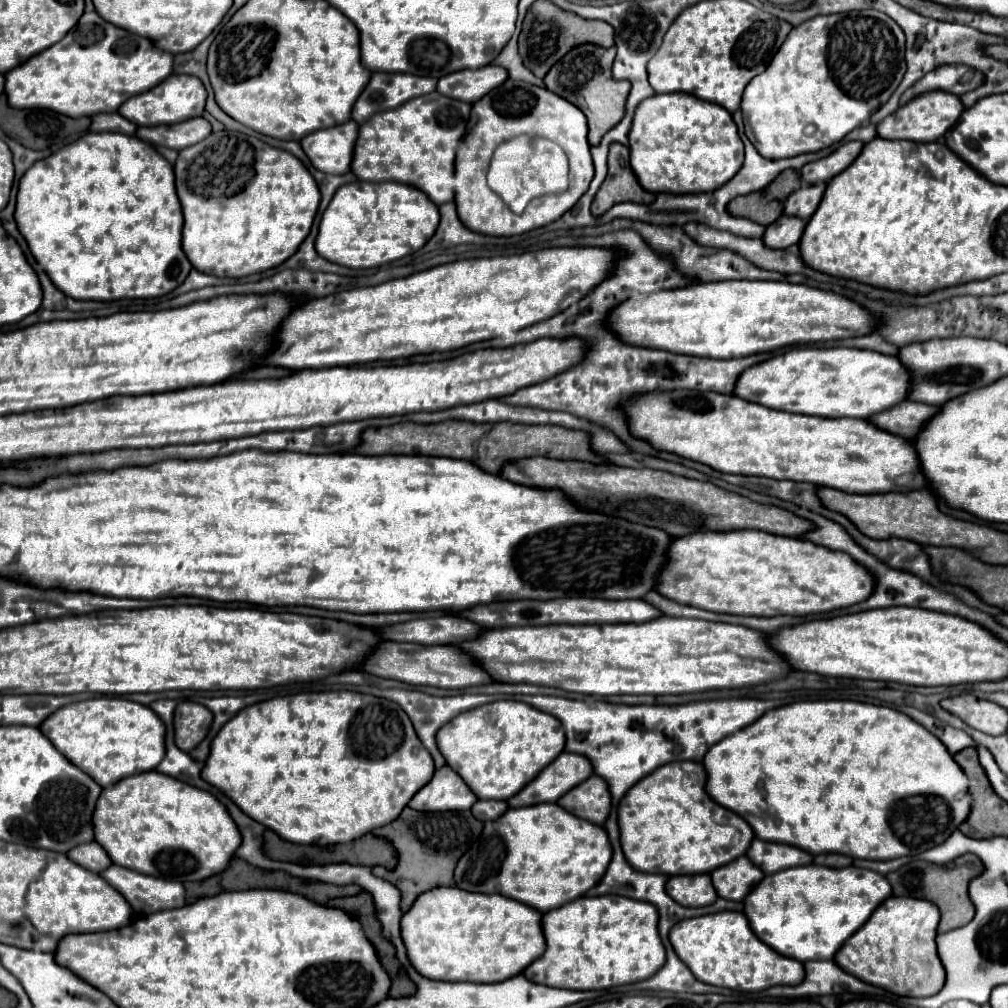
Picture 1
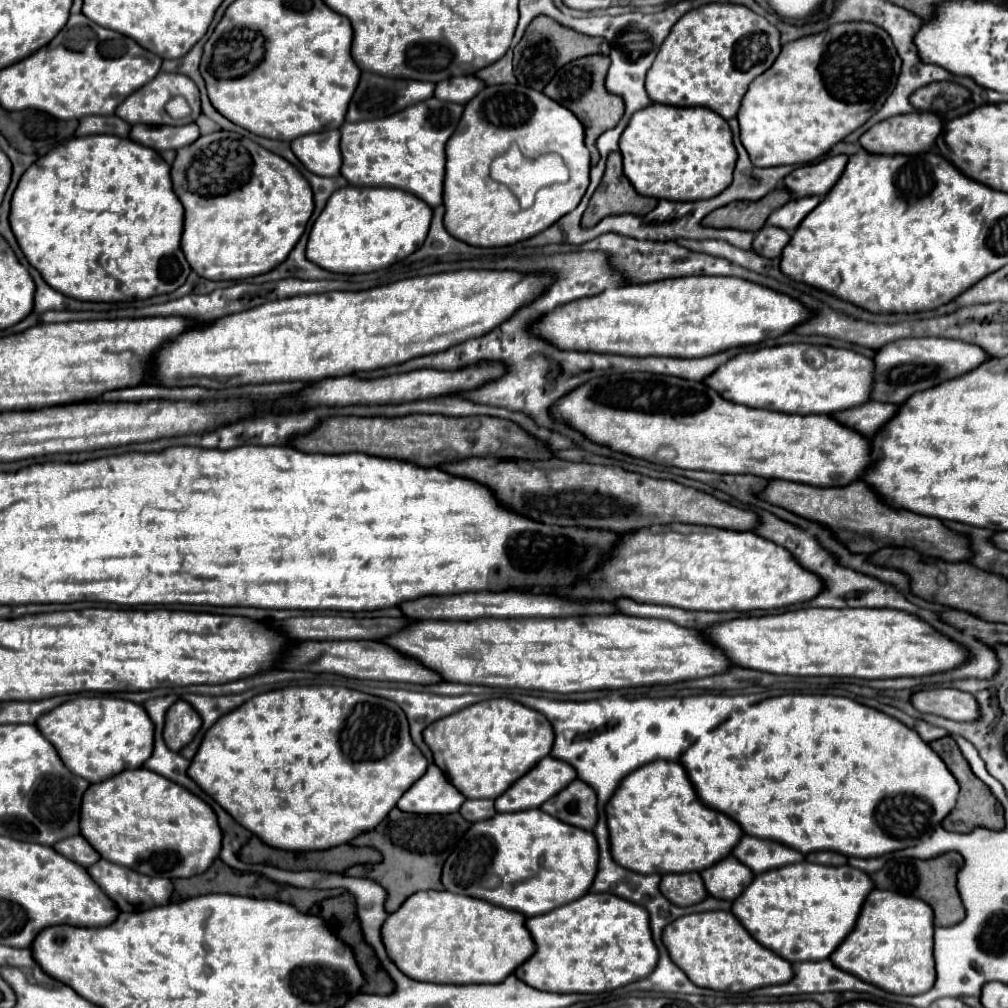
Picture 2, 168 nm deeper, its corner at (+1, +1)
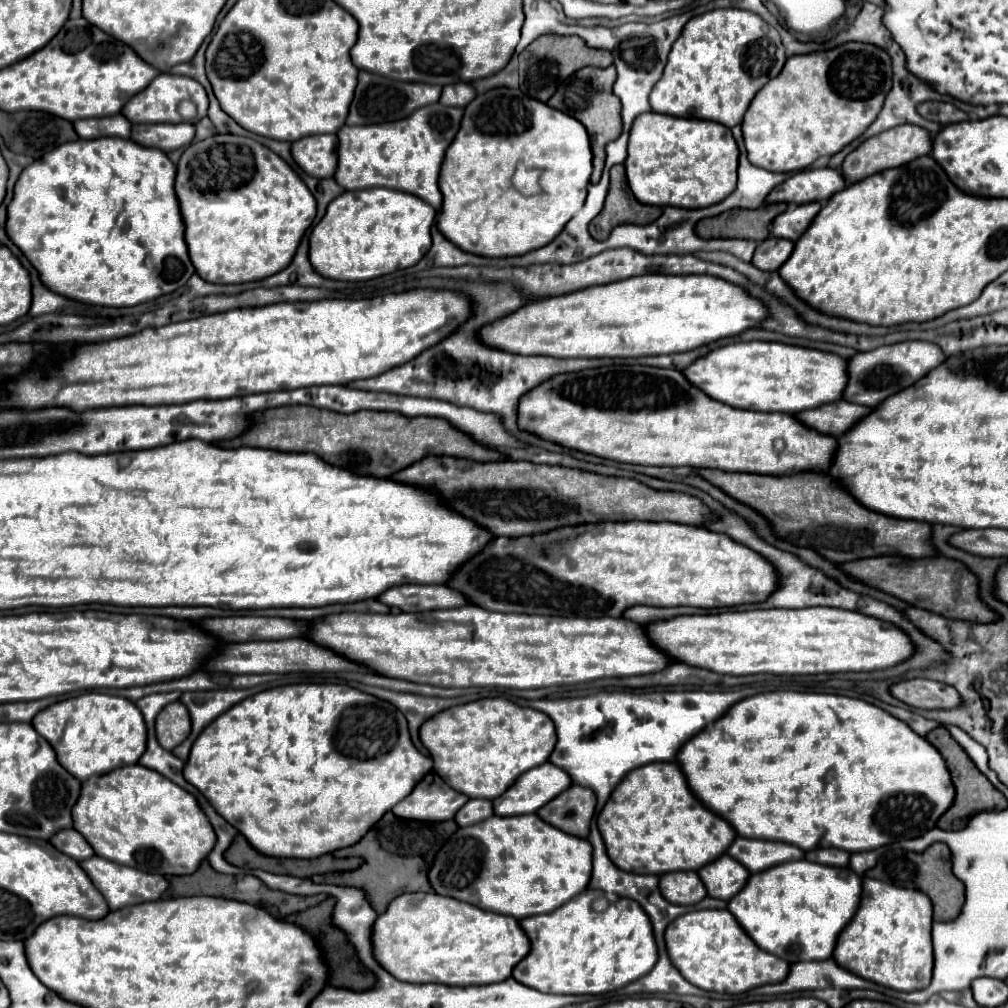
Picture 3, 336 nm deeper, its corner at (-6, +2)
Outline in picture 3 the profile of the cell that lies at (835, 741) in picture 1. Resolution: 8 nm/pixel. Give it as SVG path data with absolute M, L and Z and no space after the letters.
M765 692L751 698L745 698L731 706L719 720L715 720L711 726L695 734L689 742L685 742L677 754L677 762L689 780L689 788L695 792L695 796L715 814L719 814L723 820L727 820L739 836L743 838L773 840L789 842L795 846L801 846L803 850L813 848L841 848L847 852L865 852L911 838L921 836L927 830L935 828L937 820L945 810L951 808L955 798L955 786L951 782L949 768L945 766L945 758L941 758L939 750L927 742L923 736L913 734L905 722L899 718L887 714L885 710L867 704L857 698L837 696L837 694L811 694L811 692Z

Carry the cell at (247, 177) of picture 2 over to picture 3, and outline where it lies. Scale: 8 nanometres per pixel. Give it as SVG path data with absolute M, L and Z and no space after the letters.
M215 134L207 140L191 144L177 164L175 192L185 222L189 256L197 268L197 274L213 284L263 280L287 268L317 212L313 194L283 158L257 140L235 134Z

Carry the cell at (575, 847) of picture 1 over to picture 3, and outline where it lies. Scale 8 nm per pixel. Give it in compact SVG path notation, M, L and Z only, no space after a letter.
M537 814L523 816L493 816L485 822L459 828L447 844L437 852L435 862L429 870L431 886L441 896L451 896L469 904L475 904L483 910L491 910L497 914L507 914L517 920L535 914L547 914L557 906L569 902L569 898L581 894L589 886L593 860L593 846L585 838L577 838L549 826Z

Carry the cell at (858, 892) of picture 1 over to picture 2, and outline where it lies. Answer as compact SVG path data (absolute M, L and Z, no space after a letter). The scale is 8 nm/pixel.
M802 861L756 875L732 903L732 913L762 947L782 955L782 959L790 963L818 961L830 957L834 947L854 929L858 911L872 889L874 883L860 869Z

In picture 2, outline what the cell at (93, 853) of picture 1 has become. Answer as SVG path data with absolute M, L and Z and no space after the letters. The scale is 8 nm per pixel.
M74 835L70 839L62 839L62 841L54 843L54 849L60 855L68 857L70 861L74 861L74 863L78 863L82 867L90 867L100 859L100 855L92 849L92 845L82 835Z

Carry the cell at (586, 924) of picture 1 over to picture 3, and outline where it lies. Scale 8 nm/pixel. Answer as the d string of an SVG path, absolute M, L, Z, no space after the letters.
M587 888L565 906L549 914L525 918L519 924L529 934L531 952L515 966L513 978L525 986L533 986L535 990L553 994L603 994L627 986L629 982L635 982L637 978L649 974L657 962L657 944L653 926L649 926L649 916L645 910L641 910L641 906L637 906L637 902L631 898L621 898L617 894L605 894L601 890Z

